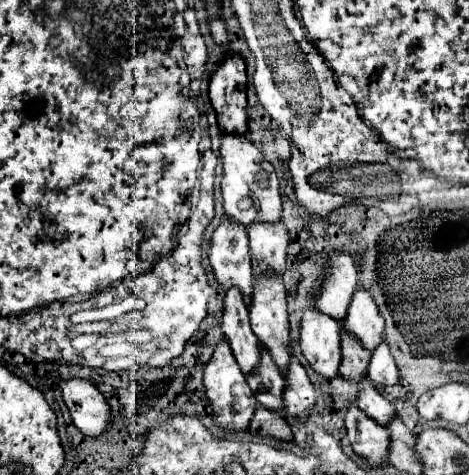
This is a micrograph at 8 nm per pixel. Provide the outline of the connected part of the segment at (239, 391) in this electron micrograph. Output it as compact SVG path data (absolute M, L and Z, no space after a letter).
M220 339L208 365L204 367L204 387L206 387L206 395L214 405L214 415L216 415L216 425L224 427L224 429L232 429L232 431L244 431L252 419L252 413L258 407L256 397L252 395L244 373L240 371L232 349L228 345L226 339Z

